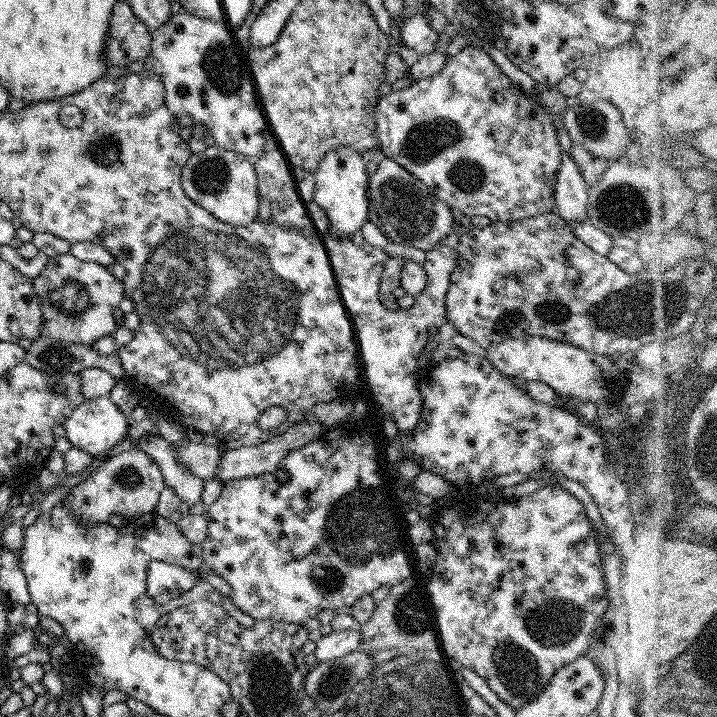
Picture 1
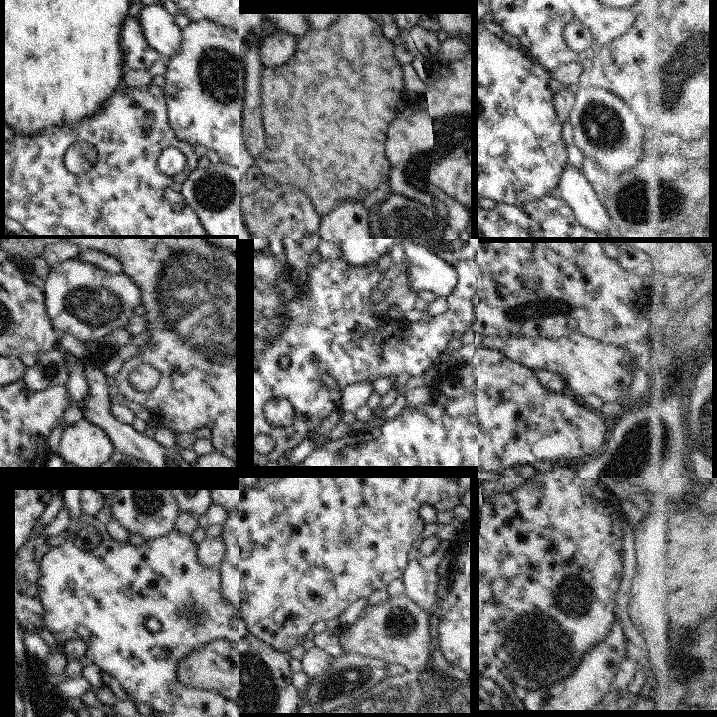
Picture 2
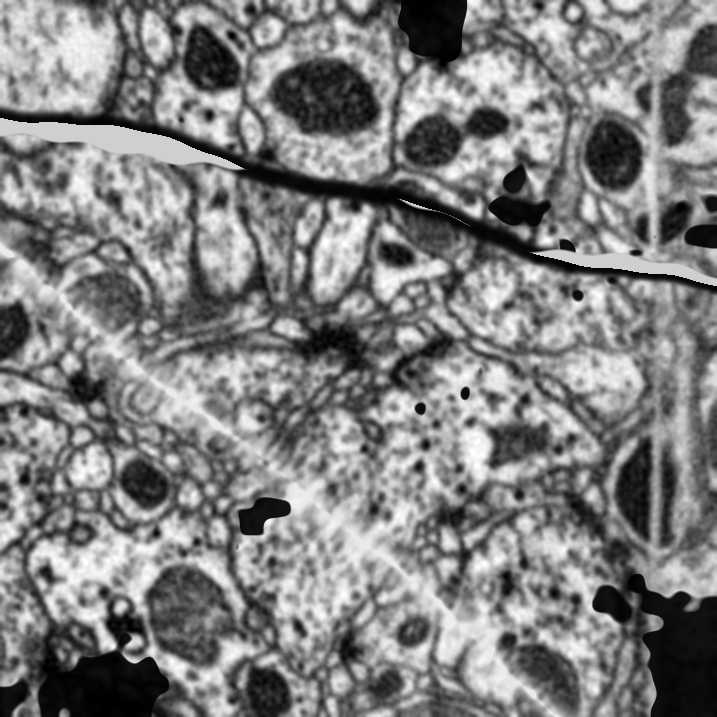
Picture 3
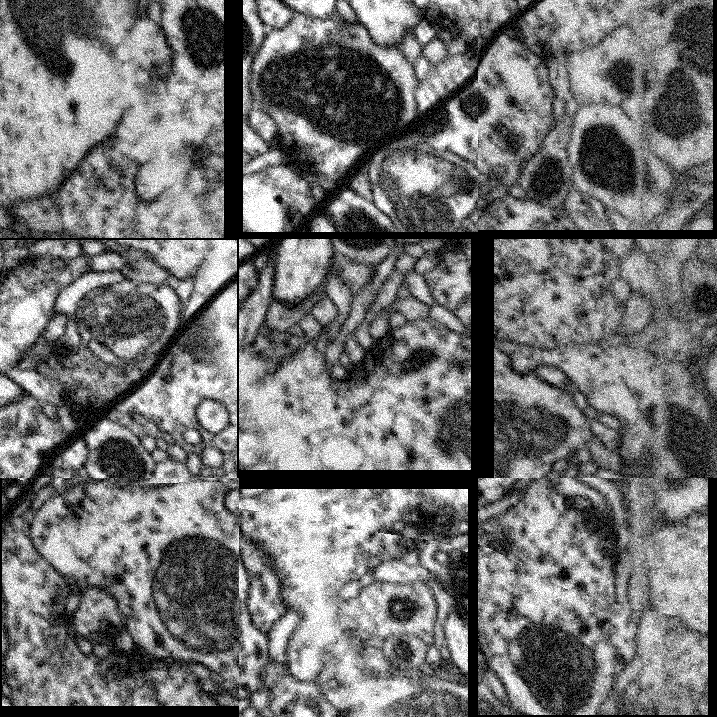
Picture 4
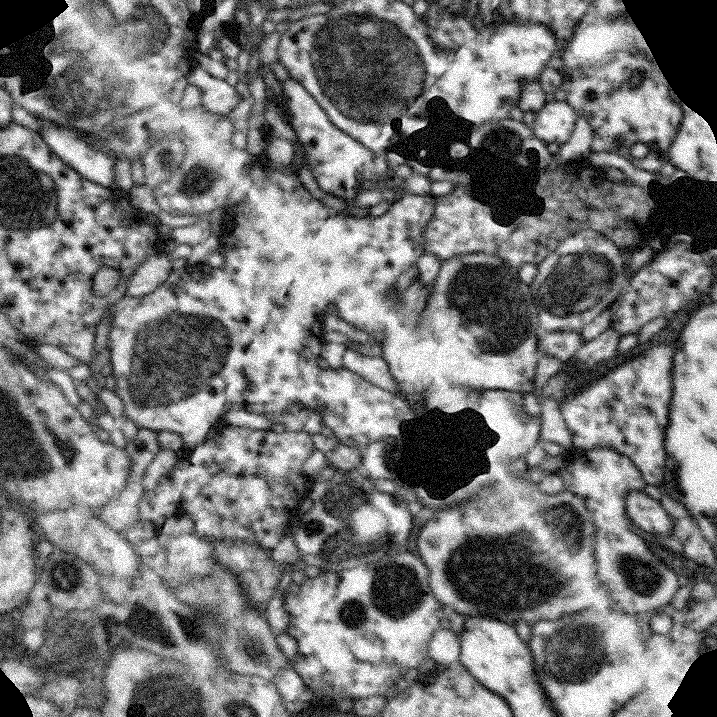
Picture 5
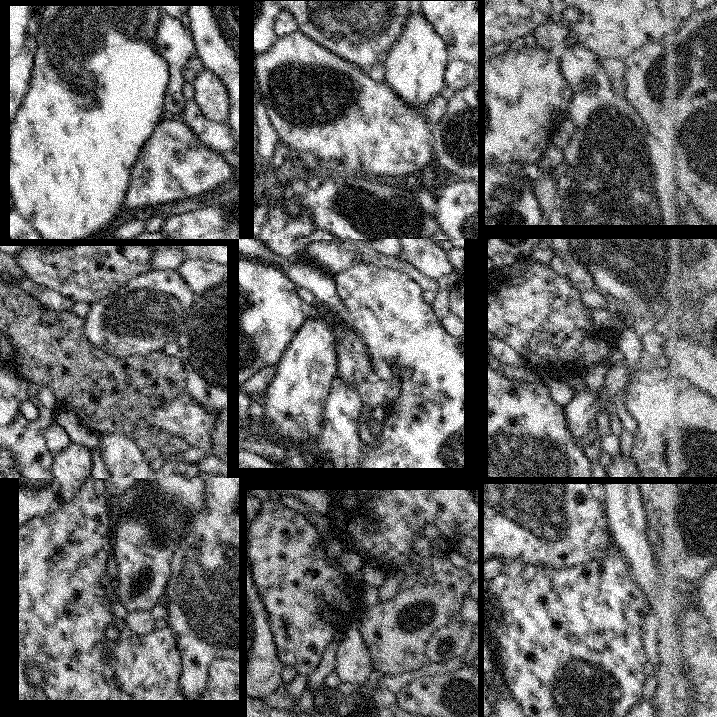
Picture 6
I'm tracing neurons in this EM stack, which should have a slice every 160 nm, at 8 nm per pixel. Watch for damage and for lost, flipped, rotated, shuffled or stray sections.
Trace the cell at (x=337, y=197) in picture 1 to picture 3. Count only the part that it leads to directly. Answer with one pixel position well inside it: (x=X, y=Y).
(x=340, y=252)

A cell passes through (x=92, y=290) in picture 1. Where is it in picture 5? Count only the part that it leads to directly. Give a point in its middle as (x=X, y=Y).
(x=577, y=281)

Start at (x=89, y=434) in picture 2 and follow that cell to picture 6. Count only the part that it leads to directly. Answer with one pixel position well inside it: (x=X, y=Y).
(x=72, y=467)

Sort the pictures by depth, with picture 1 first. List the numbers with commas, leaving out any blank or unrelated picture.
1, 2, 3, 4, 5, 6

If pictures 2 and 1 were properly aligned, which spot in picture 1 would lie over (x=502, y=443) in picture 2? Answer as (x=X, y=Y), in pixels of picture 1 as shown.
(x=496, y=460)

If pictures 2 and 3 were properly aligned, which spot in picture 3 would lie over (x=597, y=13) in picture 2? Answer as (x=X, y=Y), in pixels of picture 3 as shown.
(x=600, y=20)

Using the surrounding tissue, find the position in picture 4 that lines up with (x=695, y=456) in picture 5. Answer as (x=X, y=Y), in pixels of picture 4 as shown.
(x=103, y=108)

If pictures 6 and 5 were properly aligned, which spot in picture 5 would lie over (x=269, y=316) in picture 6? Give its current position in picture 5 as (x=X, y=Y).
(x=440, y=334)

